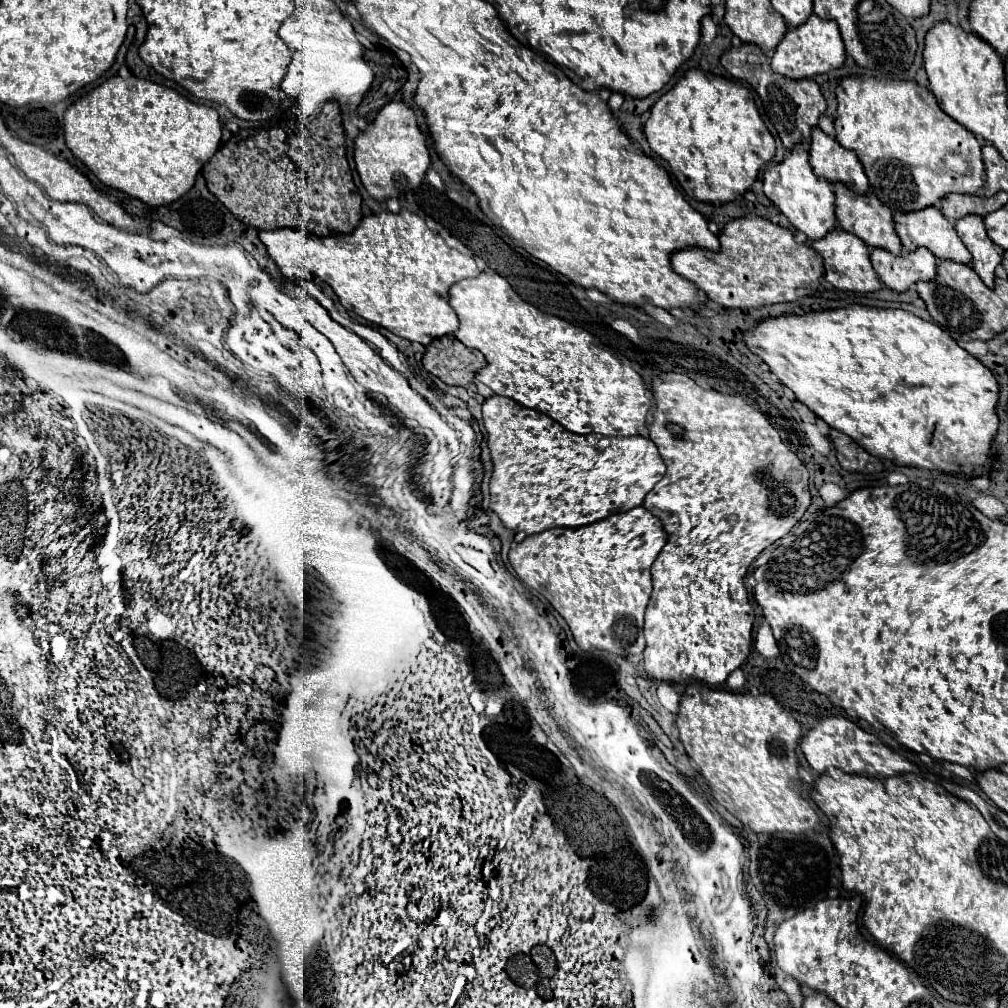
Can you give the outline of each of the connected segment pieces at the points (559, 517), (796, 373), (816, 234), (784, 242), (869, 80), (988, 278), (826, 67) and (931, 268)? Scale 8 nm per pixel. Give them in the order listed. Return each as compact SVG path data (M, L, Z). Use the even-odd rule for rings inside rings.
M492 395L486 399L482 403L482 421L488 433L488 449L494 465L490 479L490 493L494 493L492 507L510 531L534 535L552 527L582 527L614 513L630 511L644 503L644 497L666 473L666 465L658 455L658 449L648 437L636 435L614 439L602 435L576 435L544 413L522 407L508 397Z
M850 305L844 309L836 309L836 311L810 313L810 315L802 315L802 317L784 315L784 317L776 317L776 319L766 319L766 321L760 321L752 331L748 331L744 335L744 339L746 339L748 349L752 353L756 353L786 387L790 387L794 391L794 395L800 403L804 403L812 413L816 413L816 417L824 419L832 429L842 431L848 437L852 437L870 455L874 455L878 459L892 461L896 465L908 465L908 467L918 467L918 469L926 469L926 471L938 469L938 471L950 473L950 475L972 475L972 471L976 471L976 477L980 477L980 475L986 475L986 471L982 471L984 467L994 469L994 461L990 455L992 455L994 435L998 431L998 415L996 415L996 403L998 403L998 391L1000 391L998 381L988 367L984 367L968 351L964 351L938 325L934 325L930 321L922 321L920 317L916 317L908 311L902 311L902 309L876 309L876 307L864 307L864 305Z
M794 145L782 163L772 165L772 169L764 173L764 193L788 217L790 225L808 237L808 241L824 239L836 227L834 187L812 173L808 151L802 145Z
M740 217L730 221L720 233L720 245L722 249L718 253L700 247L678 251L672 255L672 267L678 275L696 283L708 295L710 301L722 307L746 309L746 307L764 307L776 303L794 303L800 297L814 297L820 287L820 277L824 275L822 257L808 243L798 245L788 229L774 225L764 217Z
M846 77L836 87L836 141L856 153L870 181L870 191L880 197L892 213L912 213L938 205L948 193L978 195L984 187L984 163L978 139L952 117L948 117L934 95L914 81L888 81L876 77Z
M978 215L964 217L956 223L956 231L962 239L962 243L968 247L968 251L974 257L972 269L980 275L980 279L992 289L994 287L994 271L1002 261L1002 253L996 251L996 245L990 241L984 221Z
M812 15L812 17L808 17L808 21L804 25L790 27L786 31L784 39L774 49L774 57L772 57L770 65L778 75L798 81L798 79L830 73L832 69L842 67L844 59L846 59L846 51L844 51L844 43L842 43L838 25L834 21L822 21L820 17Z
M872 249L870 259L882 283L898 293L908 291L918 281L936 279L936 257L928 249L916 249L904 253L902 257L884 249Z

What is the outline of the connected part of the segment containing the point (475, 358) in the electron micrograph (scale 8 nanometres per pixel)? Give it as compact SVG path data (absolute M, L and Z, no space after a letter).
M446 335L426 347L422 365L448 385L468 385L474 381L476 371L486 365L486 359L480 351L462 345L454 335Z

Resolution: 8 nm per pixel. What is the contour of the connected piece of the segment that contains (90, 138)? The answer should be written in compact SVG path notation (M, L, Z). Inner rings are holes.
M110 77L64 113L64 137L68 149L78 157L106 187L118 189L150 207L162 207L178 201L196 181L198 171L216 153L222 137L218 111L184 99L174 89L138 77Z

